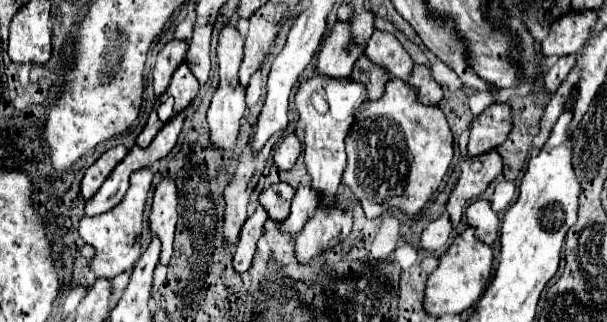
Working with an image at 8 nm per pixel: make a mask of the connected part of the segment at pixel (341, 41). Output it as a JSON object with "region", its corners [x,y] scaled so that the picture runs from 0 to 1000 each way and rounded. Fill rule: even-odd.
{"region":[[[552,65],[549,90],[542,96],[542,109],[529,140],[522,220],[542,239],[568,239],[568,233],[575,239],[585,189],[598,165],[601,146],[585,134],[578,115],[575,65]]]}

